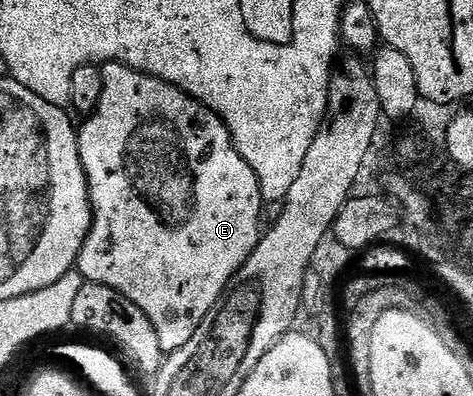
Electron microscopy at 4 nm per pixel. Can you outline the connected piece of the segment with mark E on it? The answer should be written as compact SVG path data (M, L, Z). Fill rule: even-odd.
M107 62L101 67L103 76L103 95L100 96L98 107L94 113L81 123L78 130L78 151L82 167L86 173L87 191L90 196L92 219L90 234L82 245L78 254L76 268L83 279L91 285L110 287L114 291L124 295L142 314L149 316L151 323L156 325L157 338L160 340L161 350L164 354L179 350L184 344L188 344L196 334L197 328L203 323L204 317L211 311L211 308L222 298L229 286L231 279L235 277L238 270L247 262L262 235L260 220L262 218L262 190L259 188L259 180L246 158L240 156L240 152L234 146L232 136L228 128L220 120L216 112L212 112L204 104L197 102L192 96L188 96L178 86L168 84L159 78L153 78L147 74L141 74L138 70L128 68L119 62ZM133 166L149 166L156 170L156 200L162 206L176 204L179 200L189 202L194 207L193 217L181 228L166 226L163 220L154 212L153 208L144 200L143 196L136 190L136 184L130 169Z

